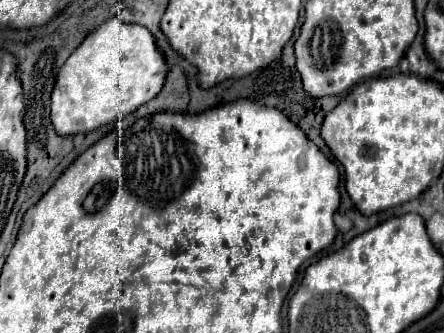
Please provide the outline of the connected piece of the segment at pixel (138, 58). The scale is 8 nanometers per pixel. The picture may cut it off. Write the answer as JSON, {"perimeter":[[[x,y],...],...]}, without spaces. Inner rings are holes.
{"perimeter":[[[110,18],[88,34],[60,68],[50,104],[54,130],[62,136],[86,134],[132,114],[160,94],[166,76],[168,66],[154,36],[144,26]]]}

